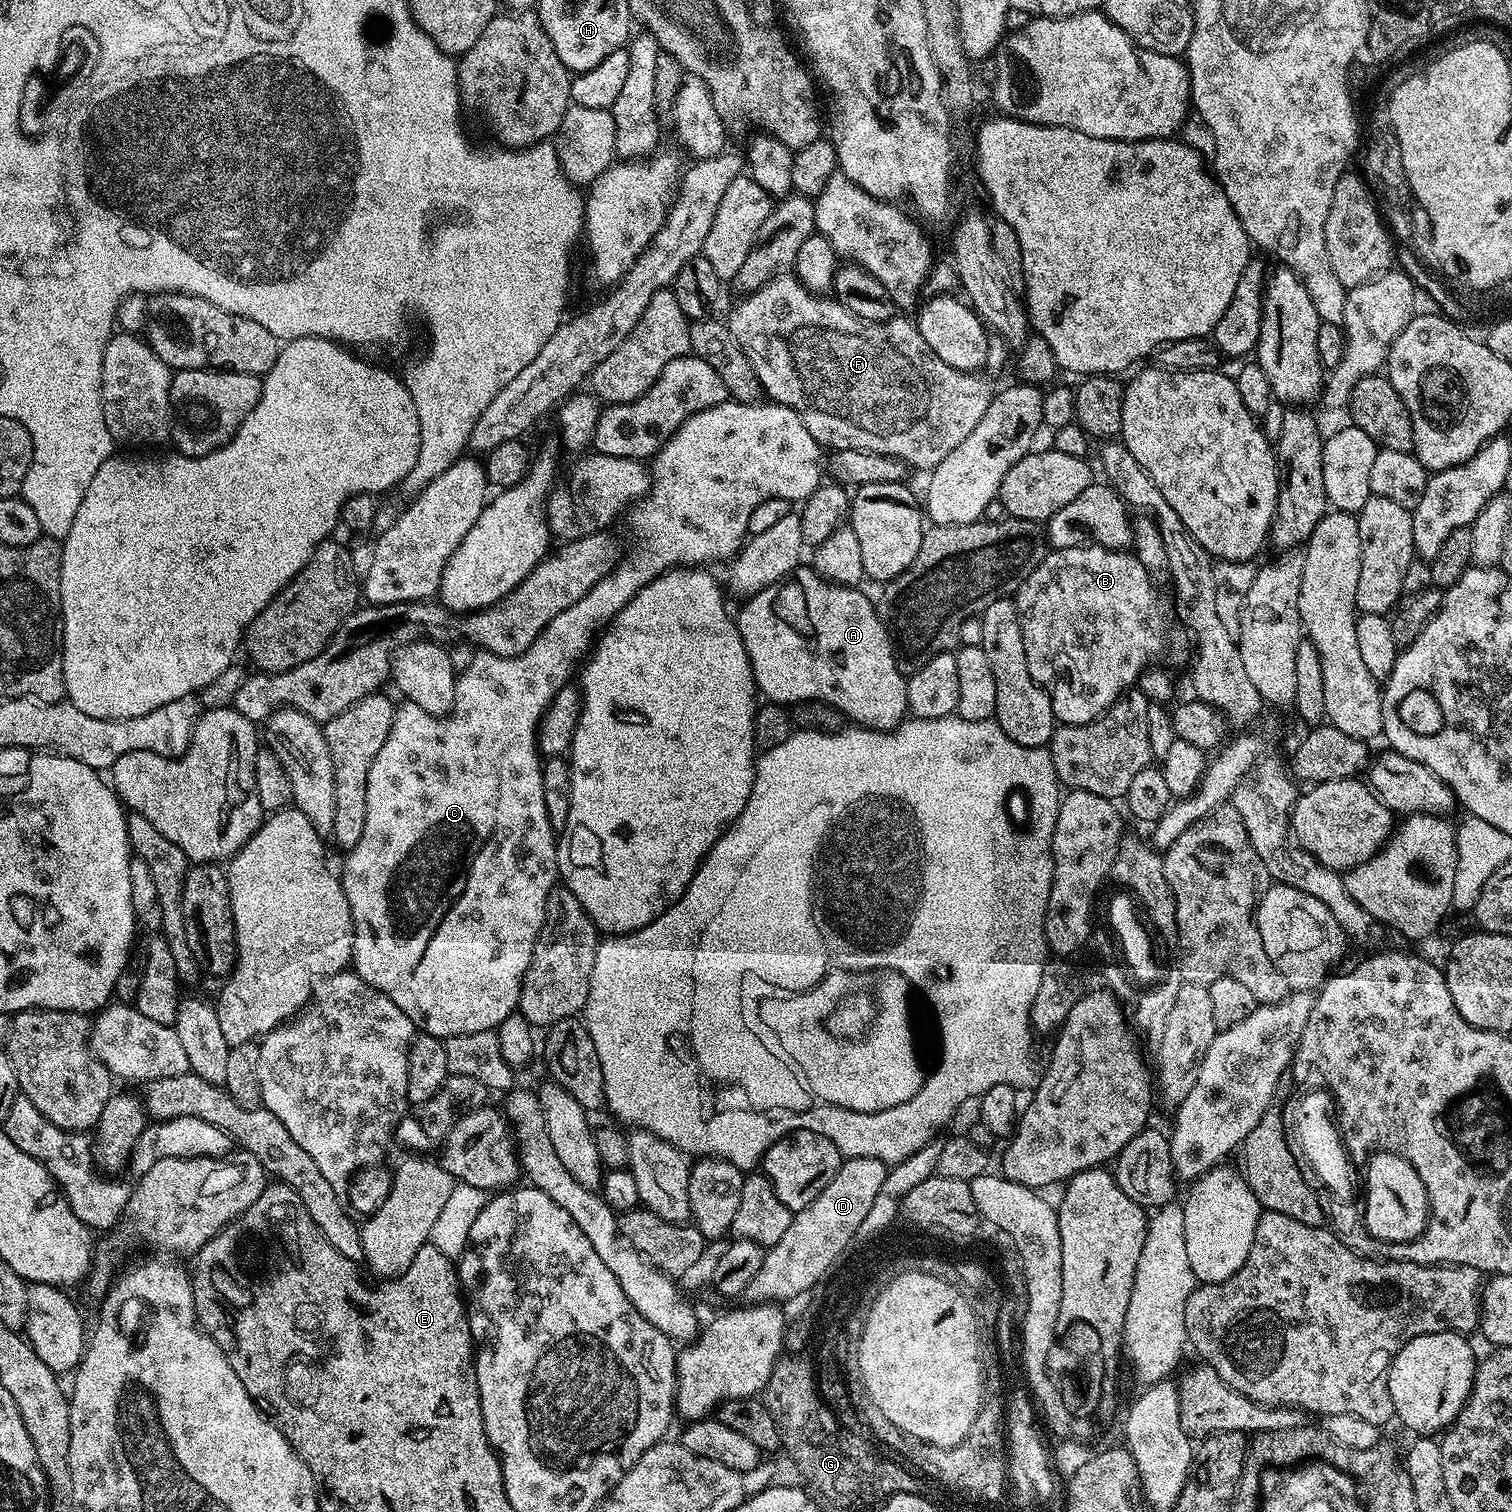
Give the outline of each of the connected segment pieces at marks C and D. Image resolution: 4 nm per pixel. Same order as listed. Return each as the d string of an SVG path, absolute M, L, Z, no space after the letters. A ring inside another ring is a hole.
M729 398L723 404L694 413L690 419L682 422L678 431L651 457L648 493L641 500L637 500L626 513L628 524L640 541L637 542L636 548L630 549L629 552L627 549L621 555L620 563L613 572L602 577L574 606L562 610L562 614L558 614L558 618L548 623L542 634L538 634L536 641L522 654L499 656L493 652L477 651L468 667L456 677L456 700L447 716L431 716L426 714L426 710L422 710L422 706L414 706L407 702L395 705L396 713L392 719L390 734L386 734L386 742L382 742L382 750L378 750L366 782L366 826L362 826L362 838L358 838L356 845L347 849L344 872L341 871L339 877L346 894L346 902L350 902L354 926L351 967L371 988L386 994L386 998L390 998L390 1002L394 1002L394 1006L398 1006L398 1010L402 1010L402 1014L406 1014L406 1018L410 1018L410 1022L415 1024L423 1035L447 1038L454 1034L491 1032L499 1028L505 1018L517 1011L524 975L534 954L534 942L546 918L548 895L558 884L558 836L550 826L550 818L546 818L546 802L542 799L544 769L540 749L536 746L536 732L554 694L558 694L558 690L569 683L568 675L572 672L572 663L576 659L579 661L593 647L594 634L599 633L608 621L613 620L631 602L634 594L638 594L638 590L645 588L654 578L664 575L671 568L712 566L708 564L714 563L715 560L727 561L735 557L746 543L750 513L754 511L754 506L758 506L758 502L766 502L770 498L782 498L789 502L807 500L822 483L820 475L825 475L825 460L822 445L812 437L810 430L806 430L800 415L785 404L742 404Z
M853 1156L845 1159L830 1186L826 1186L810 1206L795 1213L786 1234L765 1251L761 1269L745 1286L743 1299L748 1302L785 1302L812 1292L837 1267L836 1259L847 1250L848 1243L857 1239L858 1226L862 1226L870 1205L874 1198L878 1198L878 1190L882 1190L888 1170L889 1165L874 1158Z

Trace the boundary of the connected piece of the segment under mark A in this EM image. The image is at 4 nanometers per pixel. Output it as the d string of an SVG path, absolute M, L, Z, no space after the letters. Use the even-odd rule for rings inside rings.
M801 567L799 571L795 573L794 578L788 578L783 581L783 591L780 592L780 600L778 600L776 607L768 612L768 616L762 618L762 622L760 622L762 628L760 628L760 630L741 630L741 632L764 632L764 634L742 634L742 642L746 646L746 654L750 658L752 677L756 680L759 695L763 697L765 701L781 706L791 706L806 700L820 700L823 704L832 704L836 708L839 708L841 713L843 713L853 725L862 728L871 728L874 732L890 732L893 728L898 728L904 723L906 717L909 715L908 681L900 673L898 666L894 662L892 640L889 638L888 632L884 628L883 622L880 620L877 605L873 603L873 601L871 604L871 602L859 592L860 590L861 589L856 586L831 583L825 580L823 576L817 576L811 567Z

